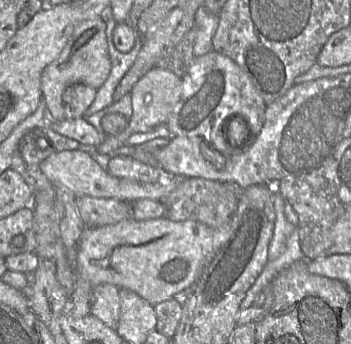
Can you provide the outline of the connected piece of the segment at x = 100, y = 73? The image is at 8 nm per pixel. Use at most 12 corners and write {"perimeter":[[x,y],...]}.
{"perimeter":[[102,18],[83,21],[41,74],[54,120],[62,95],[81,83],[98,90],[111,71]]}

